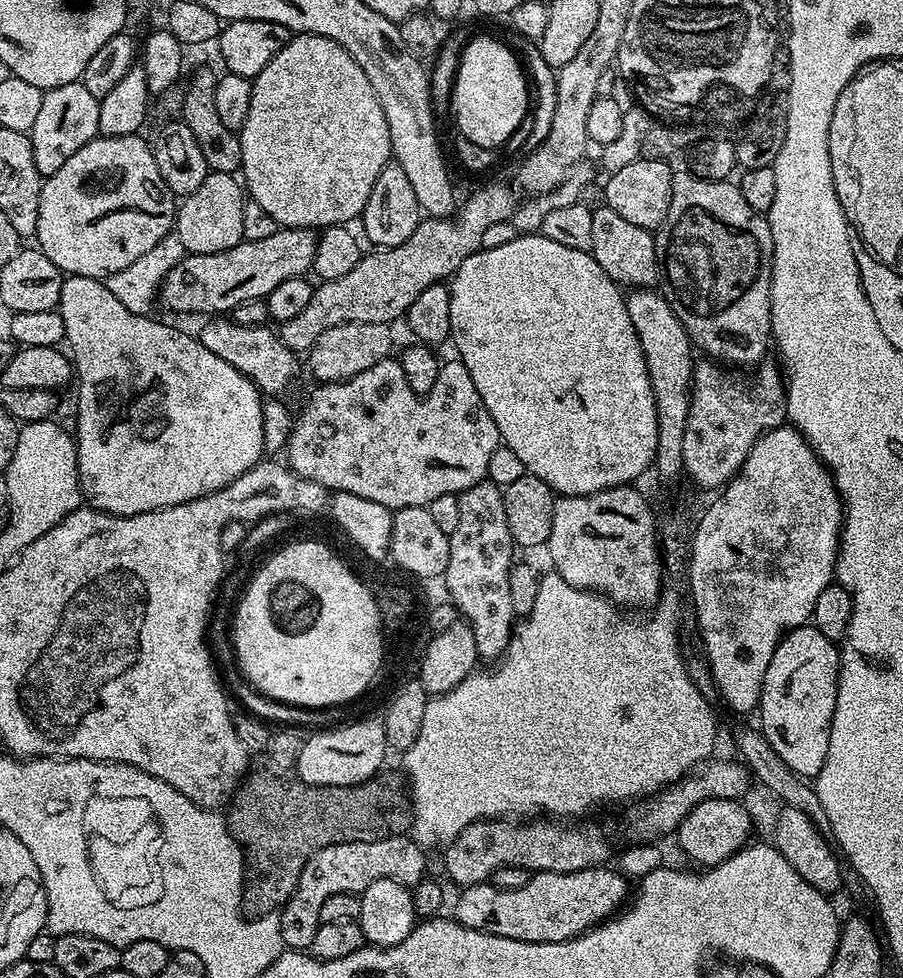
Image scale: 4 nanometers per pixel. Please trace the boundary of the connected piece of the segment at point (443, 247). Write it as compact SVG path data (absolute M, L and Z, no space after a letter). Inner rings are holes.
M488 184L485 188L478 189L465 204L463 201L453 215L447 218L421 219L414 234L410 234L410 238L406 238L406 242L393 248L372 250L369 256L368 253L361 255L358 266L354 266L354 270L350 270L350 274L342 274L342 278L337 280L325 280L317 283L312 289L310 306L306 306L306 310L302 310L302 314L283 321L279 325L278 335L281 342L291 352L304 354L314 346L314 342L318 342L320 335L326 334L326 330L330 330L334 326L343 324L391 325L392 320L398 319L399 316L401 319L407 313L408 307L412 305L414 298L418 298L418 294L422 294L422 290L426 290L431 284L439 284L455 276L456 271L462 266L462 262L466 262L466 258L470 258L480 251L483 232L489 226L494 226L494 222L512 220L517 207L516 196L506 185Z

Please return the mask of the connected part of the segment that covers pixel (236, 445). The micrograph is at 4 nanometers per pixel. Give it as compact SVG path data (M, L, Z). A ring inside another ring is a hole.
M65 275L62 282L62 294L58 311L64 323L64 339L67 347L72 347L70 359L74 365L74 376L80 379L80 401L76 404L76 430L74 439L77 452L77 470L79 472L79 486L83 499L91 507L102 512L109 512L111 516L137 516L143 512L153 512L159 508L169 508L175 504L188 502L199 496L207 496L209 492L217 492L225 488L234 478L246 474L246 470L260 463L265 455L263 440L263 403L262 393L248 377L243 376L230 362L222 362L218 354L210 354L206 346L200 344L195 335L187 336L160 320L152 320L151 315L140 316L137 312L126 310L118 298L114 298L106 290L100 290L97 296L84 300L80 304L80 288L92 288L98 284L94 276Z

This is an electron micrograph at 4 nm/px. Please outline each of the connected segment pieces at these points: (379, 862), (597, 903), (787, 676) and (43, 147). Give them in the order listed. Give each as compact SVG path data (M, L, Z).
M393 834L370 842L331 844L325 848L319 848L304 863L298 886L287 897L288 902L285 906L283 904L279 913L278 927L285 945L292 950L311 949L314 934L320 925L322 902L326 902L326 898L334 894L347 892L359 894L366 890L366 886L370 886L370 882L383 876L397 880L399 884L415 886L426 876L424 852L425 849L408 834Z
M593 867L574 873L538 872L529 875L526 886L512 890L495 888L490 882L470 884L457 898L454 916L470 930L531 944L573 940L589 928L603 924L625 903L629 895L628 884L624 881L627 879L619 871L611 872L610 868Z
M801 626L784 633L774 650L774 658L770 658L770 666L766 666L766 678L760 691L760 721L758 727L763 732L766 742L774 746L778 758L790 766L798 775L814 778L822 770L826 750L830 746L830 726L834 718L836 705L836 683L840 677L840 648L826 634L822 634L815 626Z
M82 82L49 88L43 93L38 118L31 128L32 149L34 150L34 166L40 171L41 177L53 176L62 170L64 163L73 154L78 154L86 142L96 139L98 126L98 110L100 101Z

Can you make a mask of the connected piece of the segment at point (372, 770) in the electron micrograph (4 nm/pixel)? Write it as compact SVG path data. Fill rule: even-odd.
M383 719L356 720L345 722L339 726L329 727L327 730L316 730L305 739L302 750L296 759L295 775L306 784L318 786L350 786L361 784L364 780L371 780L381 771L384 755L390 752Z

